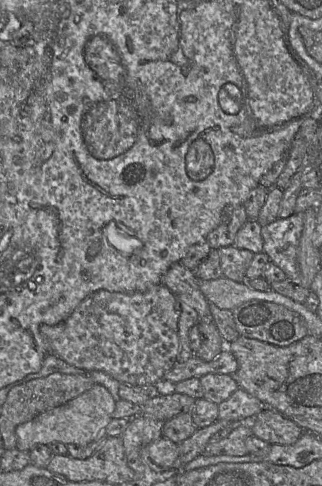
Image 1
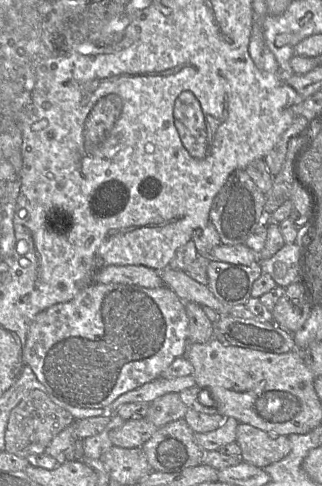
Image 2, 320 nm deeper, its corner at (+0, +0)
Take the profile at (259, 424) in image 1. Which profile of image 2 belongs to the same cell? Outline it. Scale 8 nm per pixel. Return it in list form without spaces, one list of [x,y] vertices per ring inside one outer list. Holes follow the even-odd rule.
[[[245,423],[237,427],[236,443],[240,446],[242,461],[259,468],[283,459],[291,451],[287,436],[272,435]]]

